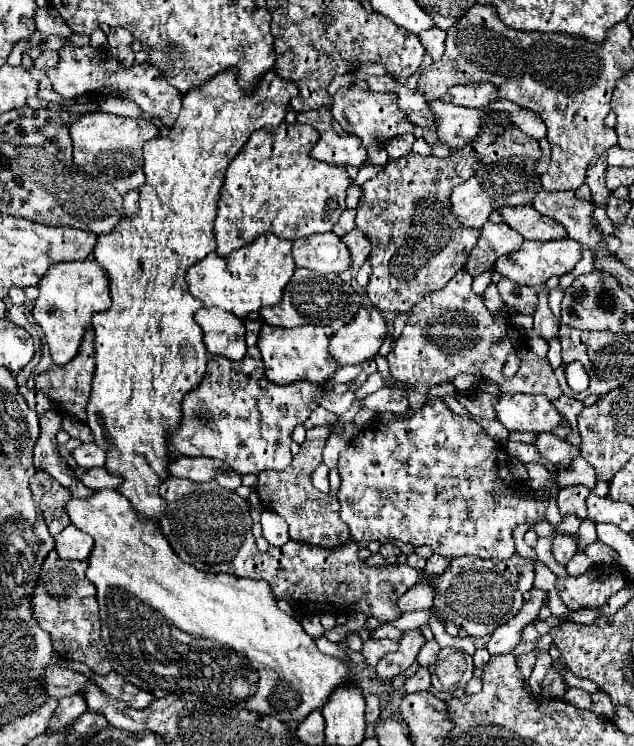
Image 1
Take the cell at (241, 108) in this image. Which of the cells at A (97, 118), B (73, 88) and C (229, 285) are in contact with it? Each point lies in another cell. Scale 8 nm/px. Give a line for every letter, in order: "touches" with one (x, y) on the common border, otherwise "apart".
A: touches (143, 160)
B: touches (179, 111)
C: touches (187, 282)

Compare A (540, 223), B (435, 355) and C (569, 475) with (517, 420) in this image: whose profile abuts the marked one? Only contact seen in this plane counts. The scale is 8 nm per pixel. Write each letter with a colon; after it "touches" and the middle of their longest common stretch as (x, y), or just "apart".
A: apart
B: touches (529, 393)
C: apart

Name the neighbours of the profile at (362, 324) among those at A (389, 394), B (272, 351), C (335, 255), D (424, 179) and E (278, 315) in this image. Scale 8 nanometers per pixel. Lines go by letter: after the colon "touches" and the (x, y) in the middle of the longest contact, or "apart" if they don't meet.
A: apart
B: touches (331, 352)
C: apart
D: touches (375, 307)
E: touches (351, 320)

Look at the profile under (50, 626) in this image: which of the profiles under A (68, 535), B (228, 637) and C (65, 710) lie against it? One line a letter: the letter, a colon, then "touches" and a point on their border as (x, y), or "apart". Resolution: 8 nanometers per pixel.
A: touches (68, 559)
B: touches (98, 615)
C: apart

